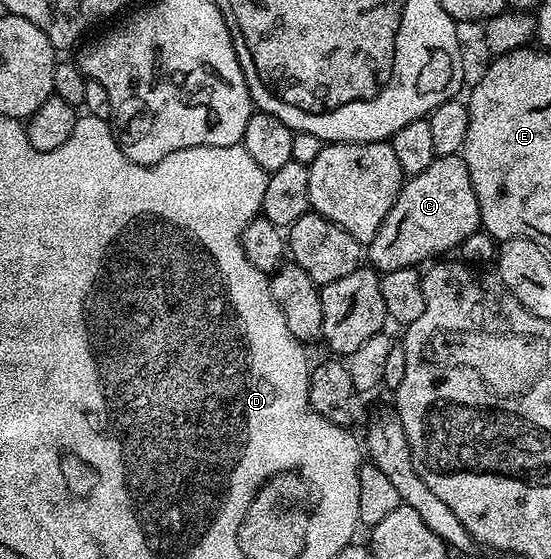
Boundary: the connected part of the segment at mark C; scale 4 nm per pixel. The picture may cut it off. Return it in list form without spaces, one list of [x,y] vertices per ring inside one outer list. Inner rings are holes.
[[[460,154],[437,156],[431,162],[431,166],[423,170],[423,174],[415,174],[402,183],[391,210],[387,210],[387,218],[383,218],[379,230],[367,246],[368,263],[381,274],[400,268],[424,265],[434,258],[444,257],[441,255],[451,251],[452,248],[453,251],[460,249],[461,243],[478,231],[480,223],[479,202],[475,198],[475,186],[471,186],[471,174],[467,170],[465,157]]]

